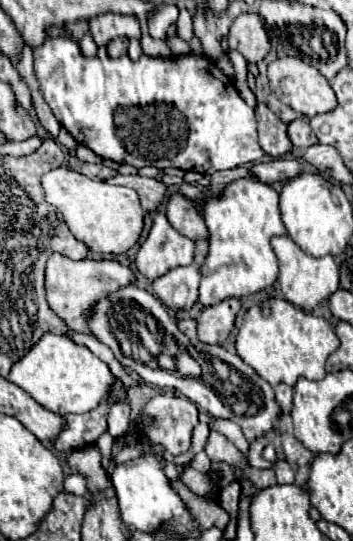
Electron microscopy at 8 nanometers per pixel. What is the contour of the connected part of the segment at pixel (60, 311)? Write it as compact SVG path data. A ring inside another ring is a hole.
M56 252L48 258L48 266L46 266L48 304L68 324L70 330L82 332L82 334L90 334L88 322L92 318L92 310L94 310L96 302L110 296L112 292L128 286L130 282L134 282L134 272L116 260L84 258L84 260L76 262L76 260L70 260Z

